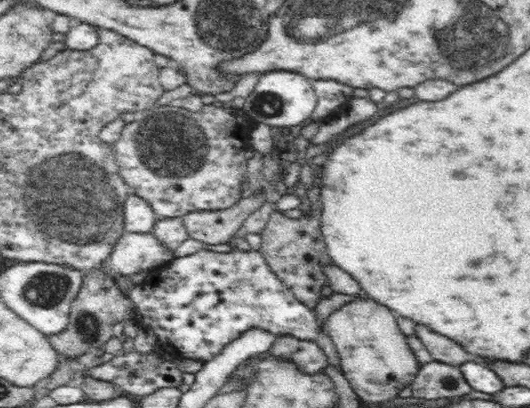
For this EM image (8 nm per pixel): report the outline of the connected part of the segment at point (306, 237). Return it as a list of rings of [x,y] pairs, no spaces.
[[[316,165],[311,169],[313,181],[307,189],[307,199],[310,208],[298,218],[286,217],[281,211],[273,212],[265,229],[261,231],[262,237],[259,251],[265,258],[268,266],[275,276],[287,289],[293,292],[293,296],[301,301],[309,309],[315,309],[318,303],[329,291],[329,280],[324,274],[324,266],[334,265],[331,256],[324,245],[322,229],[320,228],[320,184],[322,180],[323,165]]]

